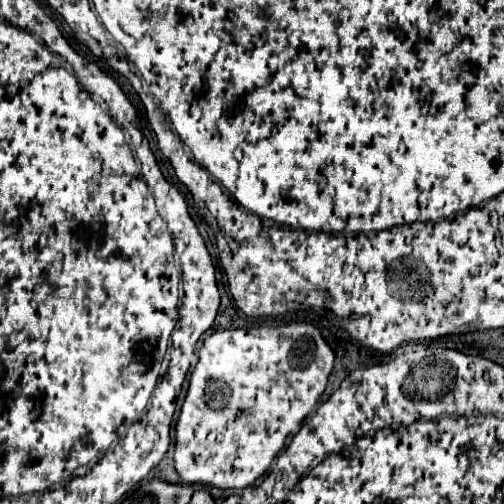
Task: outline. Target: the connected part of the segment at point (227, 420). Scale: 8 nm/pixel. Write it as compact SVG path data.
M310 323L282 327L228 329L208 335L200 347L190 389L180 409L174 441L174 467L184 485L210 485L240 493L270 467L286 437L316 409L334 367L334 351Z

